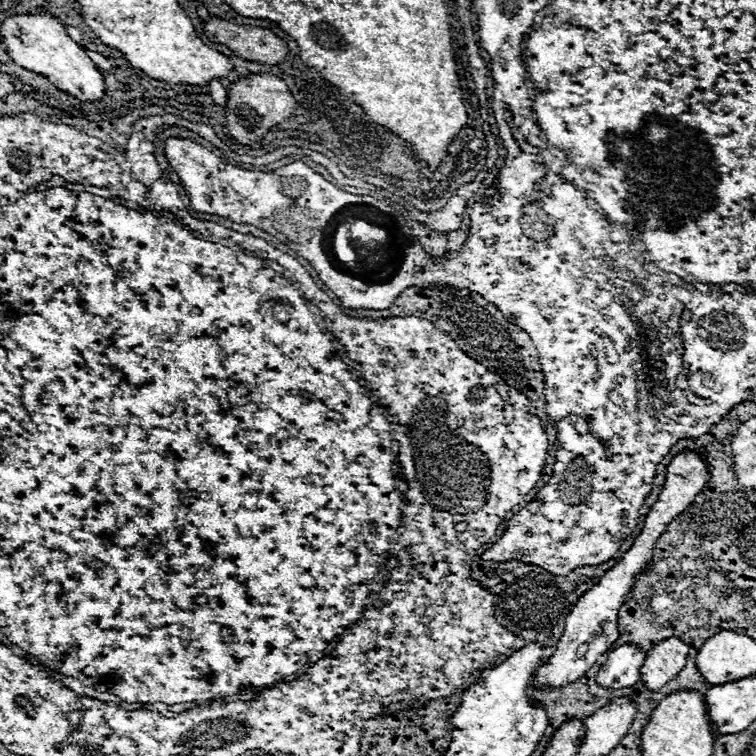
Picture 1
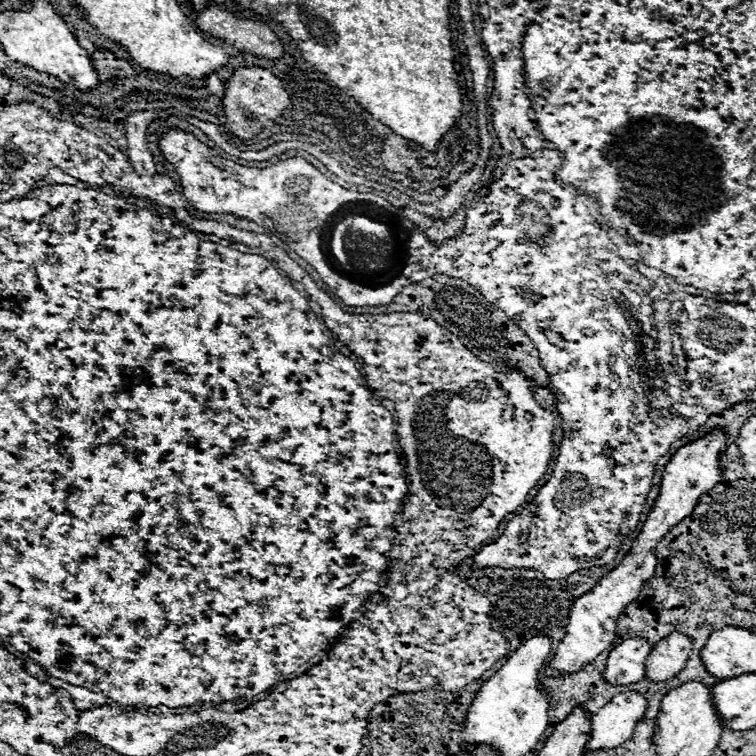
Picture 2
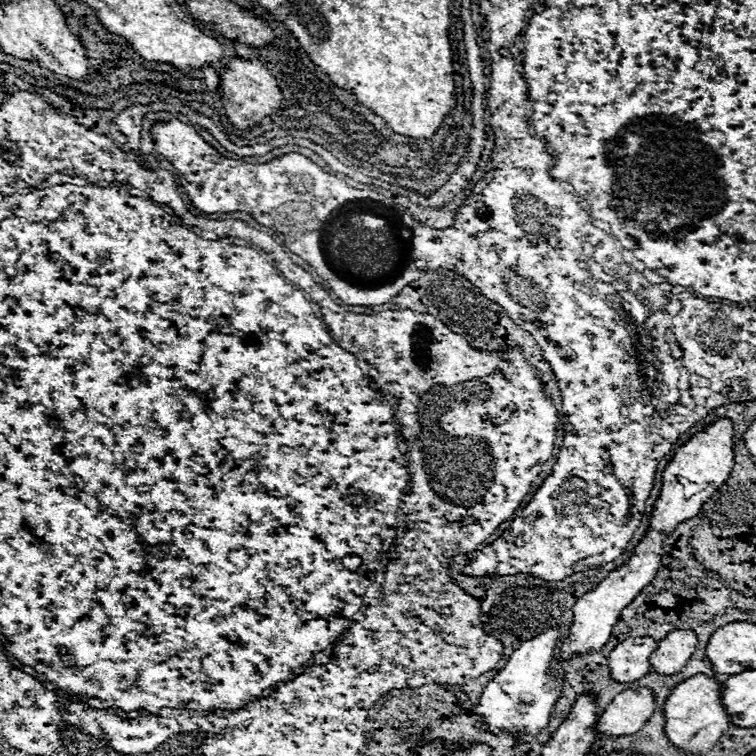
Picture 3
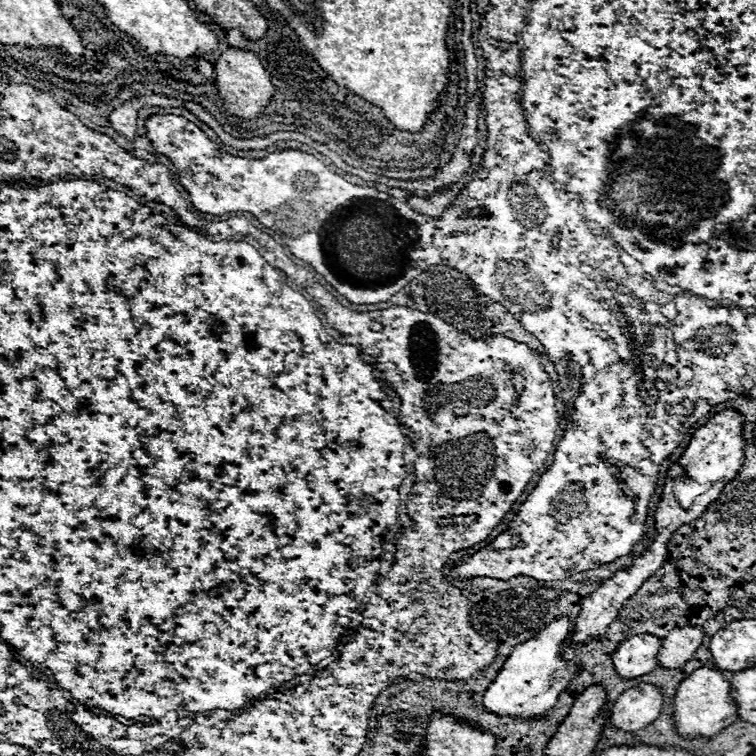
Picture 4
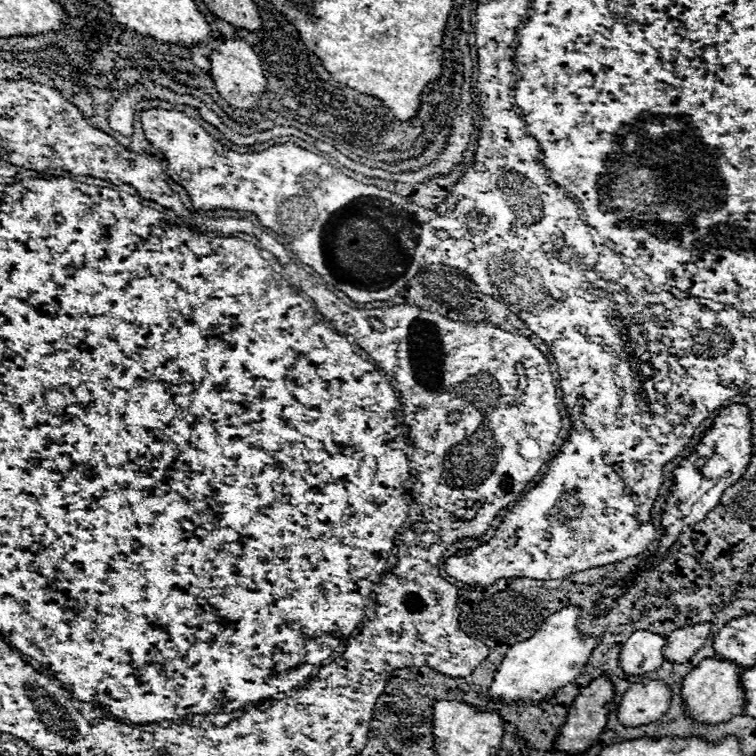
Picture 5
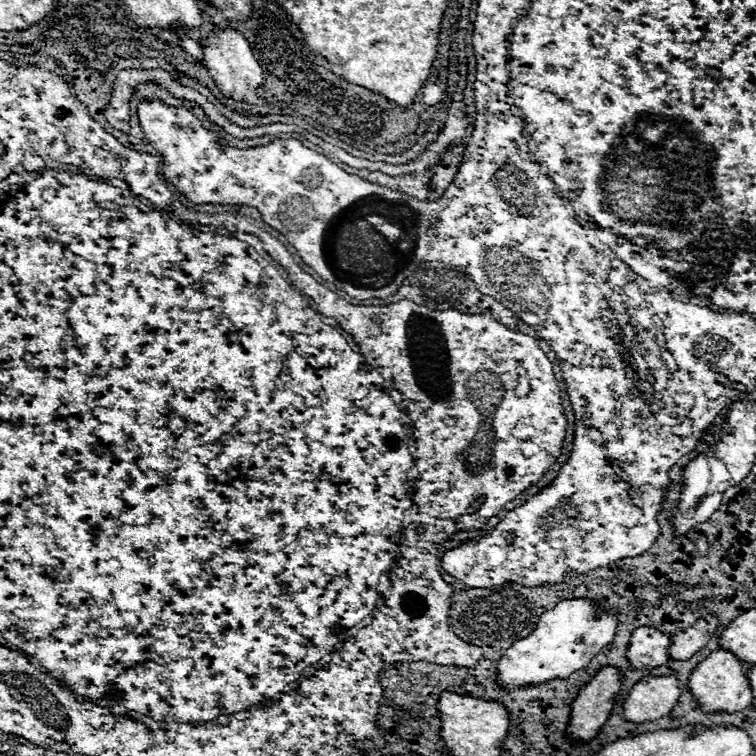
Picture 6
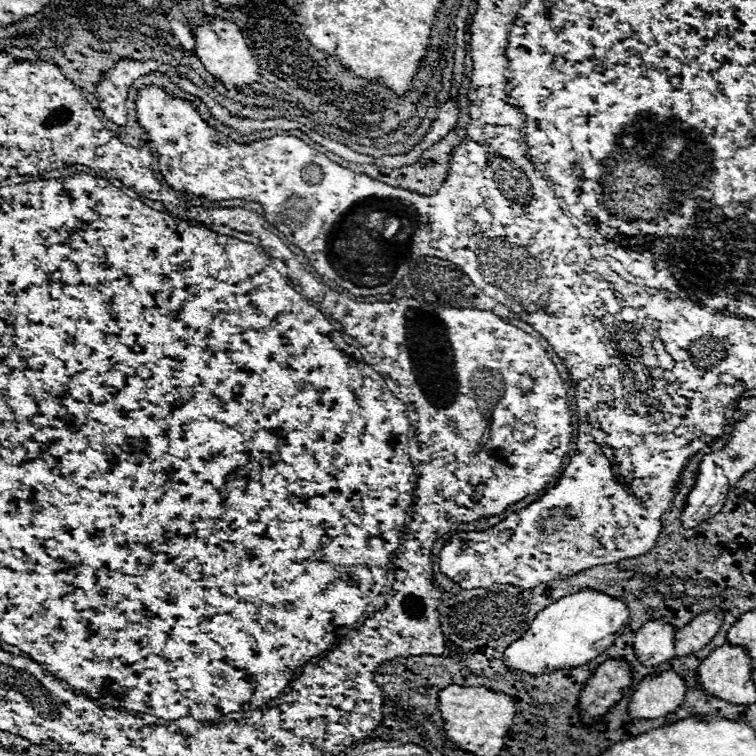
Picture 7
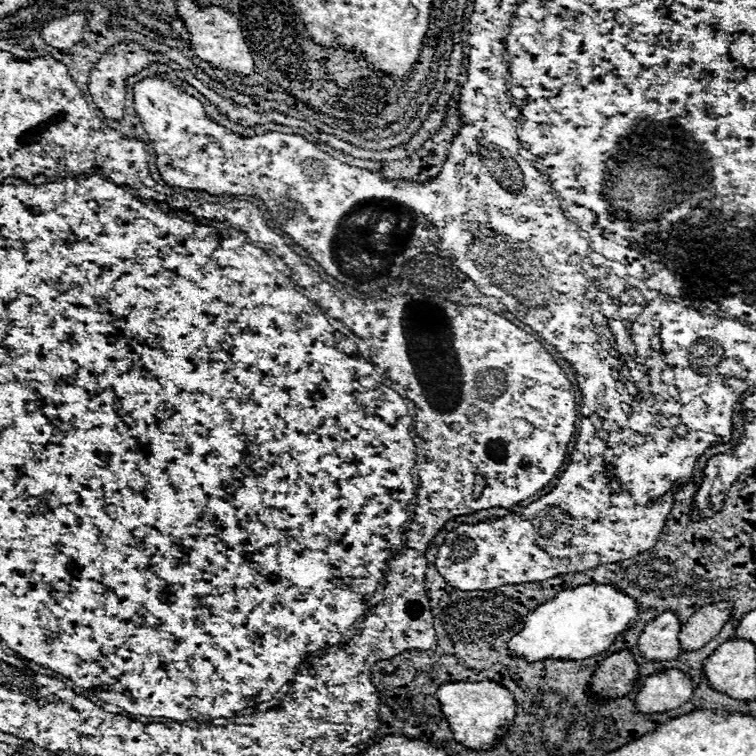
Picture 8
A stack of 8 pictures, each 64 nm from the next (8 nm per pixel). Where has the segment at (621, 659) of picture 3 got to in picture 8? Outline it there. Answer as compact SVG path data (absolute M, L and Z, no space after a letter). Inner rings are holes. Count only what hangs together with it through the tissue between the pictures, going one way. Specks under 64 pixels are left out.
M672 610L662 612L656 620L652 620L644 632L640 634L640 652L644 658L660 662L660 660L672 660L682 654L678 634L682 630L682 624L678 616Z

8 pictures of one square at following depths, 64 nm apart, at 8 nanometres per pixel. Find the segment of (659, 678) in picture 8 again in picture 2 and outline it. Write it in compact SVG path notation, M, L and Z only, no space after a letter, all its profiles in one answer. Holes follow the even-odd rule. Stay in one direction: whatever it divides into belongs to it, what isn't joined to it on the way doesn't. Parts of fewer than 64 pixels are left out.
M622 692L592 716L592 736L586 750L614 748L634 734L636 724L644 718L648 702L640 692Z

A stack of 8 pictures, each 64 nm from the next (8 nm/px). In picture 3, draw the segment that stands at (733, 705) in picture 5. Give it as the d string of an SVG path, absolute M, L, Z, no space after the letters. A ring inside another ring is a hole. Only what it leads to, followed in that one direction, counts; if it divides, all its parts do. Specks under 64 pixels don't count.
M696 674L672 690L664 704L666 714L666 734L670 742L682 748L688 754L708 752L722 736L726 728L730 728L730 714L722 704L722 682L716 678L708 678L706 674Z

